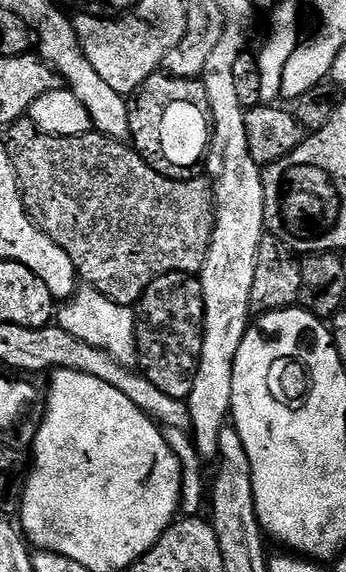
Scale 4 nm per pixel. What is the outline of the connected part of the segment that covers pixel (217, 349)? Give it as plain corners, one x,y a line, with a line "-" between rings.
221,45
206,61
206,69
202,82
206,89
206,97
212,109
212,141
206,156
207,178
212,184
212,194
216,201
216,224
208,257
204,268
198,272
198,278
204,294
204,340
202,341
202,357
198,365
198,373
194,377
194,389
187,397
188,411
191,413
192,425
190,434
196,445
196,452
201,460
215,460
219,456
218,437
222,437
222,429
229,426
232,413
232,394
234,393
234,357
238,357
238,345
242,345
242,337
246,337
253,318
250,293
254,289
254,273
258,265
258,249
264,240
264,176
260,164
250,155
250,141
246,137
246,108
238,101
236,81
234,81
234,65
236,59
228,56
227,46

